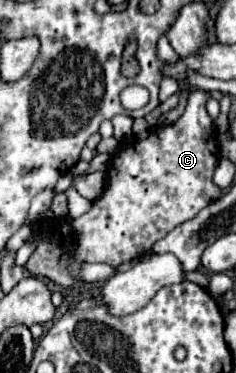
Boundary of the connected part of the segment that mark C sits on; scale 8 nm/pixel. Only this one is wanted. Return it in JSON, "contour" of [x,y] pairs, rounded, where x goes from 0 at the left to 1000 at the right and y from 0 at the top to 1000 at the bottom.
{"contour":[[[831,239],[797,249],[788,265],[788,298],[746,330],[669,340],[619,373],[534,383],[500,416],[483,410],[441,517],[390,544],[373,571],[297,592],[305,619],[331,625],[331,657],[271,646],[254,625],[220,635],[220,603],[169,614],[153,603],[144,641],[161,641],[161,668],[110,705],[119,732],[203,743],[254,769],[305,769],[331,759],[331,748],[305,748],[288,732],[314,684],[339,700],[441,700],[500,716],[627,678],[703,625],[805,592],[839,566],[932,528],[932,507],[898,491],[924,394],[907,324],[873,298],[890,255]]]}

